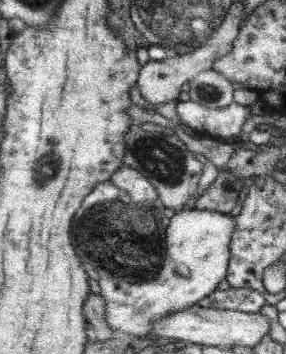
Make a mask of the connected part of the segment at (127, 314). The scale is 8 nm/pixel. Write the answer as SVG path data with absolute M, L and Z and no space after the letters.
M183 208L165 221L166 257L158 275L146 283L131 283L115 277L97 280L104 298L105 320L116 334L139 336L151 332L154 320L205 299L215 286L226 278L229 247L237 221L214 210Z

